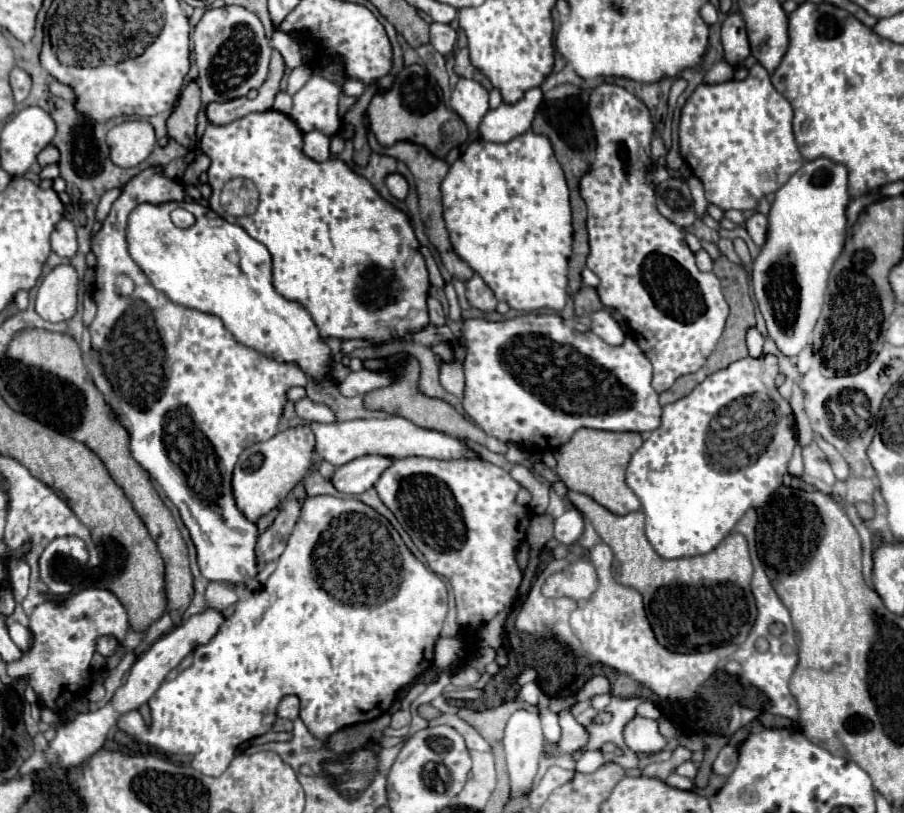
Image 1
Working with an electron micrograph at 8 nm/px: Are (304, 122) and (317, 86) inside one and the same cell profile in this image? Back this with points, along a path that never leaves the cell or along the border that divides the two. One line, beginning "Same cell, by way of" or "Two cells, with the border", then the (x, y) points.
Same cell, by way of (307, 112)

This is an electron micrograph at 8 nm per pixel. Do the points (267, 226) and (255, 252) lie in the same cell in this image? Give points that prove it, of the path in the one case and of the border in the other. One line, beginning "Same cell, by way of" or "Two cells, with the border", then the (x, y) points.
Two cells, with the border (227, 219), (240, 225), (253, 239), (260, 241), (267, 247), (271, 254), (272, 282), (273, 287), (275, 287)

